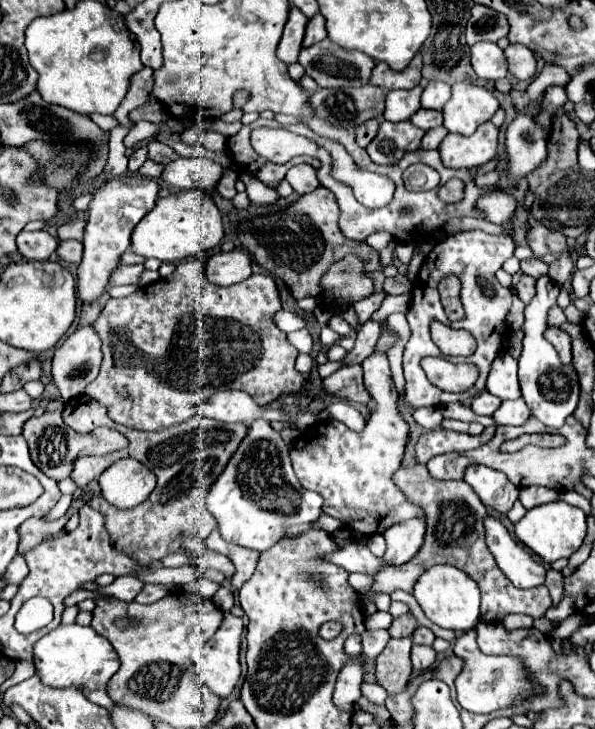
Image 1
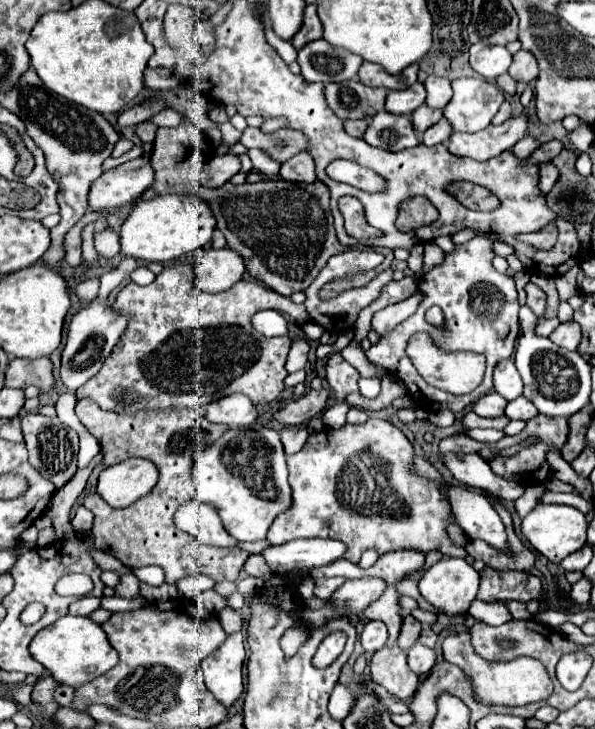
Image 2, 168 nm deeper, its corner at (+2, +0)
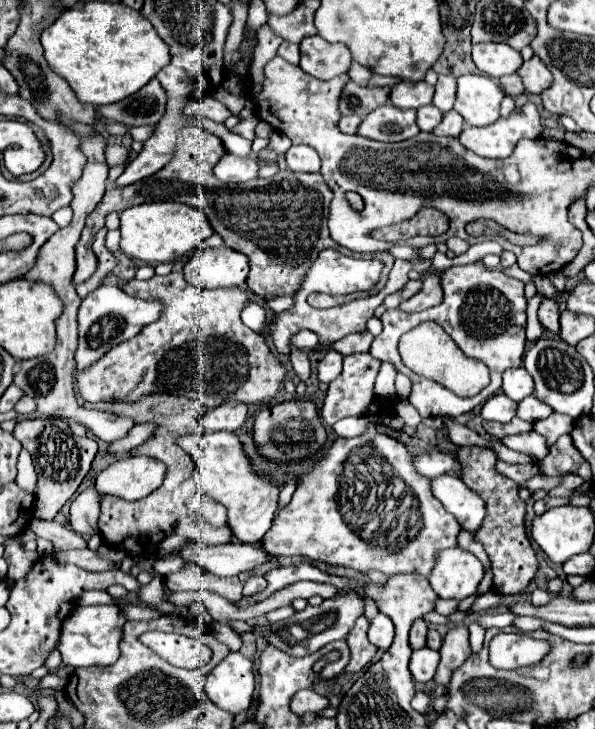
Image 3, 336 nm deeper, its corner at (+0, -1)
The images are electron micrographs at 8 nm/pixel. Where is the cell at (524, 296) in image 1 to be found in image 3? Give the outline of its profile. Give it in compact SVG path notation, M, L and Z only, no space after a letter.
M543 298L537 314L539 314L541 324L543 324L549 332L553 332L553 334L559 332L559 306L557 306L555 300Z

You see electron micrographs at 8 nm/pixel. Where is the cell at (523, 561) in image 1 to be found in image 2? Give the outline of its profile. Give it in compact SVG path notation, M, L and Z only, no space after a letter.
M451 483L449 503L457 525L465 531L469 539L483 539L495 549L509 553L507 535L501 517L497 515L489 499L485 499L485 495L481 495L479 491L473 493L469 491L469 487Z

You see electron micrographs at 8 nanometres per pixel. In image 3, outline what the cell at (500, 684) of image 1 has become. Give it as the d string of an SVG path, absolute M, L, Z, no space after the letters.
M453 626L443 638L443 646L441 646L439 654L441 654L441 662L439 662L439 668L435 674L435 682L445 686L445 684L449 684L451 672L455 668L459 668L471 654L469 630L465 626Z

